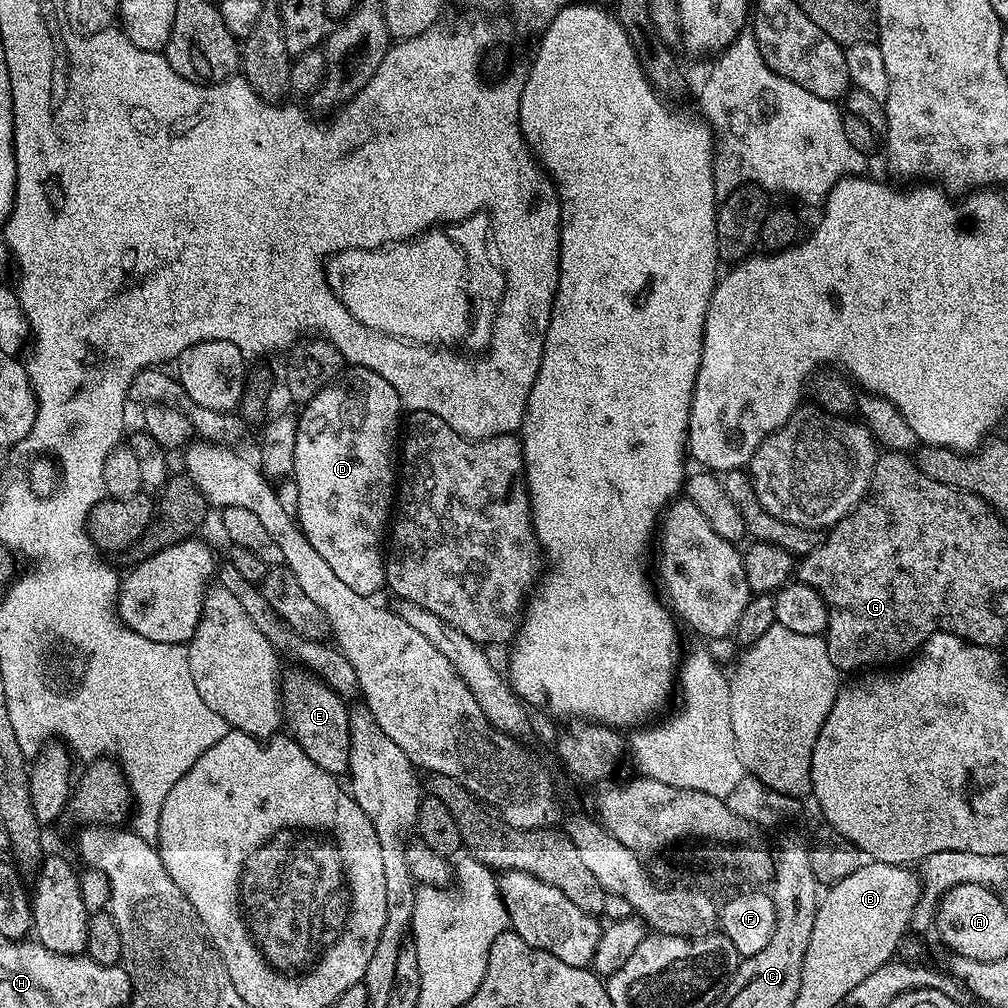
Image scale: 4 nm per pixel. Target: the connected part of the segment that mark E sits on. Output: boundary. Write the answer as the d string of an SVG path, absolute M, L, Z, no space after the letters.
M285 671L280 685L282 716L287 723L288 720L292 723L291 739L303 750L306 758L314 762L314 766L322 766L322 770L337 778L343 777L350 762L349 705L344 705L347 704L345 697L339 696L329 684L318 682L311 672L295 671Z

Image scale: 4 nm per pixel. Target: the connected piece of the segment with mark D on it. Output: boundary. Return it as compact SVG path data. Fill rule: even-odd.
M352 366L343 375L324 387L313 400L309 400L307 404L303 405L301 412L304 413L299 413L296 421L294 466L292 467L292 476L295 477L298 484L297 517L299 526L304 531L304 536L310 542L310 546L314 546L314 550L318 550L318 554L322 554L322 559L329 564L330 570L334 570L334 574L338 574L338 578L342 578L342 582L346 582L346 586L350 586L350 590L358 590L358 594L363 596L375 597L377 595L376 591L380 587L383 589L386 584L384 578L386 552L382 545L386 540L386 529L389 527L390 513L394 508L394 493L398 488L398 441L402 436L402 405L400 399L394 390L394 386L390 386L390 382L386 382L386 378L382 378L382 374L378 374L369 368Z

